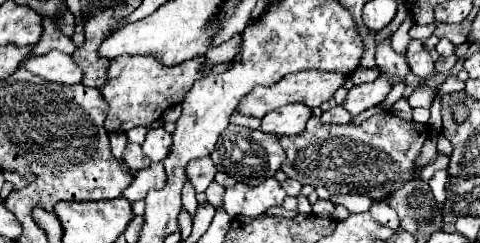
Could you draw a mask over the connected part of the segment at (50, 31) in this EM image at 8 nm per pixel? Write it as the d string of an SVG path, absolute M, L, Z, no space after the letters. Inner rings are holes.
M44 16L44 36L42 40L32 48L30 56L38 54L48 54L50 50L59 50L72 55L77 49L70 38L66 38L58 28L56 28L56 18L54 16Z

